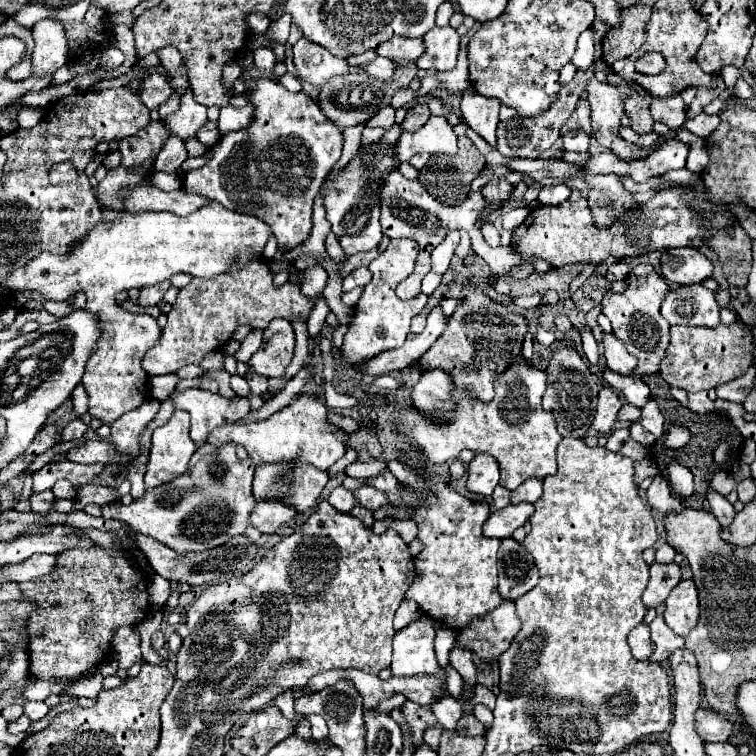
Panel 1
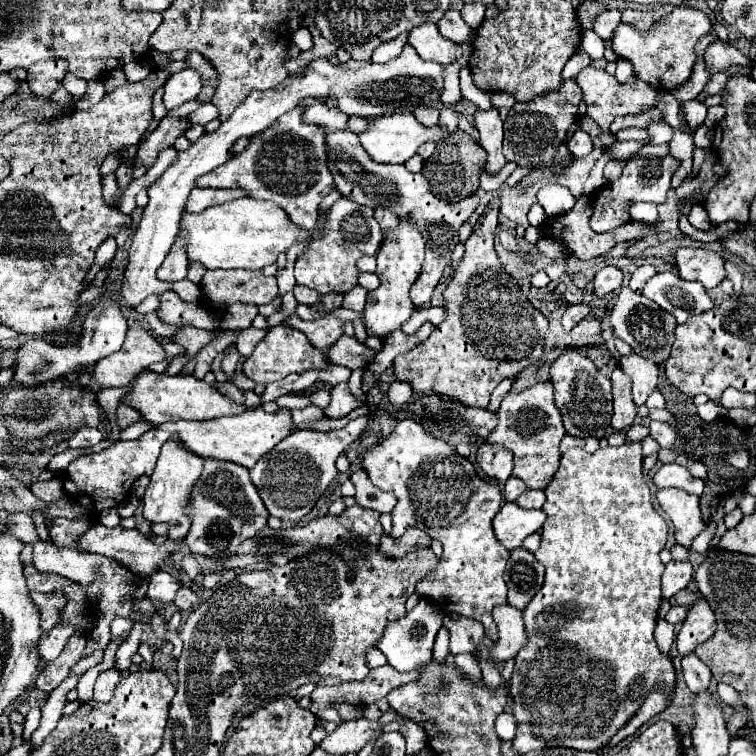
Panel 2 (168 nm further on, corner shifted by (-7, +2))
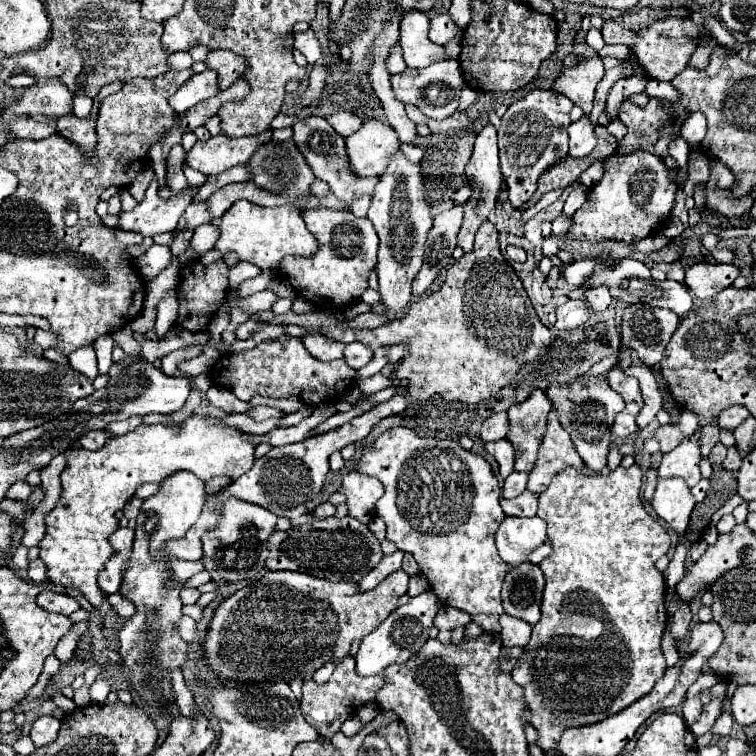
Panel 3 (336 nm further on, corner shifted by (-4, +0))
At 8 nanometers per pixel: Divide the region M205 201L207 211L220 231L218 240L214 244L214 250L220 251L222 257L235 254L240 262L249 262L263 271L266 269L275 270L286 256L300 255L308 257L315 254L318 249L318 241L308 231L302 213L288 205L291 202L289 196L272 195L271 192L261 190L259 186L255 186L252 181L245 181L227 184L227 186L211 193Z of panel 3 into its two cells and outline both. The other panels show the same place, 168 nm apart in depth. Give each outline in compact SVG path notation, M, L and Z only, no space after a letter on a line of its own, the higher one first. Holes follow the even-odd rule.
M252 181L227 184L227 186L223 186L211 193L210 197L207 197L205 201L211 219L217 224L222 215L229 210L230 206L242 199L258 206L269 207L287 205L291 202L289 196L272 195L271 192L261 190L259 186L255 186Z
M244 199L238 200L222 215L219 223L217 223L217 227L220 235L218 236L218 240L216 240L216 244L214 244L214 250L220 251L222 257L228 256L228 254L235 254L240 262L249 262L261 268L262 271L266 269L275 270L286 256L300 255L308 257L315 254L318 249L318 241L308 231L302 213L288 204L269 207L258 206Z

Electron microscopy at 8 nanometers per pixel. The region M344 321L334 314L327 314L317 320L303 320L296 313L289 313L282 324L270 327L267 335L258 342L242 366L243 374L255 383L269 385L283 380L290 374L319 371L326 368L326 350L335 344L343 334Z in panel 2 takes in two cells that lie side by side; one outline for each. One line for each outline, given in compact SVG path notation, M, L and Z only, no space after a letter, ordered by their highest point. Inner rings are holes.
M289 313L282 323L300 330L322 353L335 344L343 334L344 321L334 314L327 314L317 320L303 320L296 313Z
M278 324L270 327L267 335L258 342L249 358L245 359L242 366L243 374L255 383L269 385L272 382L283 380L290 374L301 374L308 371L319 371L326 368L325 354L317 347L311 345L311 341L300 330L287 324Z

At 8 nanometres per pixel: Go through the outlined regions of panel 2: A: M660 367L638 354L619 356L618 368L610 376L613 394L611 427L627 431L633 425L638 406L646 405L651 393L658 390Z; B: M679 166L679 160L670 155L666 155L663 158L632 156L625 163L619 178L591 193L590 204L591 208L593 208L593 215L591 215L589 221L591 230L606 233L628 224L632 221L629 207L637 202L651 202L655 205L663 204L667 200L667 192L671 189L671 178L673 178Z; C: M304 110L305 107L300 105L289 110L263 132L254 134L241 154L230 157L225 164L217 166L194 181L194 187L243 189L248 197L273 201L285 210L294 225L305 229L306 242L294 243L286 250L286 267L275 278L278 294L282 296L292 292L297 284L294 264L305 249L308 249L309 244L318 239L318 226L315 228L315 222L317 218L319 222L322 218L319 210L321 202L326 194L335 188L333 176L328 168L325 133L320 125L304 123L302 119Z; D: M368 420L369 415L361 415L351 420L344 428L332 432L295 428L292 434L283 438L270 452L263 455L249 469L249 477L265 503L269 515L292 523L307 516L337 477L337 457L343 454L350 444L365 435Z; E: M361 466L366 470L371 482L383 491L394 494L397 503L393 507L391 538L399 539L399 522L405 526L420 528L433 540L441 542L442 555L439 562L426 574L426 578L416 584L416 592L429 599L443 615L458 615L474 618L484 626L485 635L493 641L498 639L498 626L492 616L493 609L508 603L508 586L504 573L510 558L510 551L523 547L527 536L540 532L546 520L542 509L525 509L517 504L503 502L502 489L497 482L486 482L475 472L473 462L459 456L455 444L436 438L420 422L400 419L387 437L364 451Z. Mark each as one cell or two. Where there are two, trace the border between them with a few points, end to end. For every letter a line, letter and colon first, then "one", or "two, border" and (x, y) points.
A: two, border (618, 368), (624, 371), (631, 379), (632, 399), (636, 406)
B: one
C: one
D: one
E: two, border (503, 502), (492, 519), (491, 527), (495, 537), (509, 551)

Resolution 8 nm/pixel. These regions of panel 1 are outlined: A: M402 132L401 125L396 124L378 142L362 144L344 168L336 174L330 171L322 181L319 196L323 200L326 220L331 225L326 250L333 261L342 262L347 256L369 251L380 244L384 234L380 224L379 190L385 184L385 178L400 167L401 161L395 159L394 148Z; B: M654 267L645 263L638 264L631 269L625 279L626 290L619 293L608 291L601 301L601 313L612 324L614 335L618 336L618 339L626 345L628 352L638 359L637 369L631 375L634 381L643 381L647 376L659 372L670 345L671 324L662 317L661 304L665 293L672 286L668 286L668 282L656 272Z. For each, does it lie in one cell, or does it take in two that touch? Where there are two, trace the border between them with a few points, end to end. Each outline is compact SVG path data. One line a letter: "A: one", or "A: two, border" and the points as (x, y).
A: two, border (331, 233), (339, 244), (347, 255)
B: one

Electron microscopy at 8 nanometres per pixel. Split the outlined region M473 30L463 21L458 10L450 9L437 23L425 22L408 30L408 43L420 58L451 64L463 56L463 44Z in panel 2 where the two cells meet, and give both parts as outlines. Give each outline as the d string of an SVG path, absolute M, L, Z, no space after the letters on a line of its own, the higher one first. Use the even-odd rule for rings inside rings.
M455 9L447 10L436 23L436 26L443 38L459 45L466 44L469 41L470 32L473 31L463 21L461 13Z
M433 22L408 30L408 43L420 58L439 64L451 64L463 56L462 45L443 38Z

